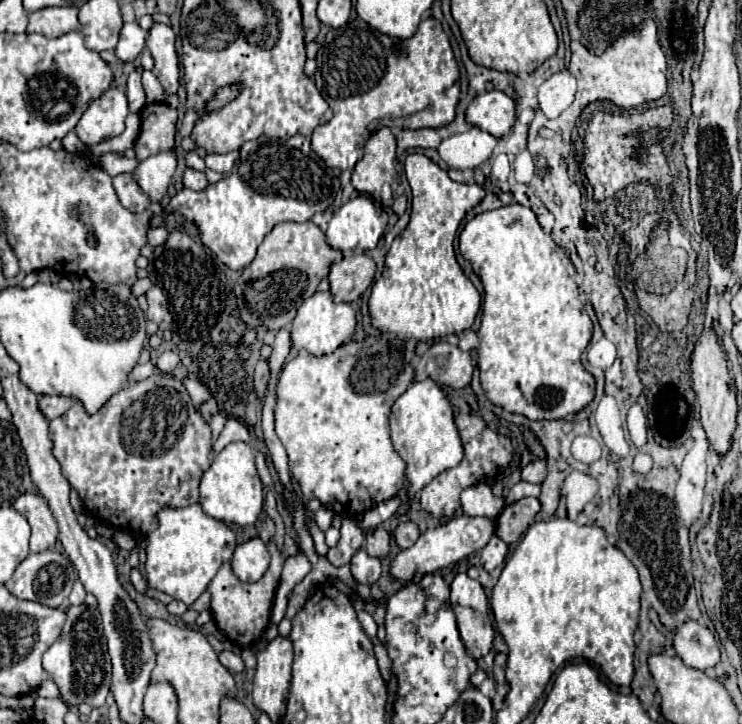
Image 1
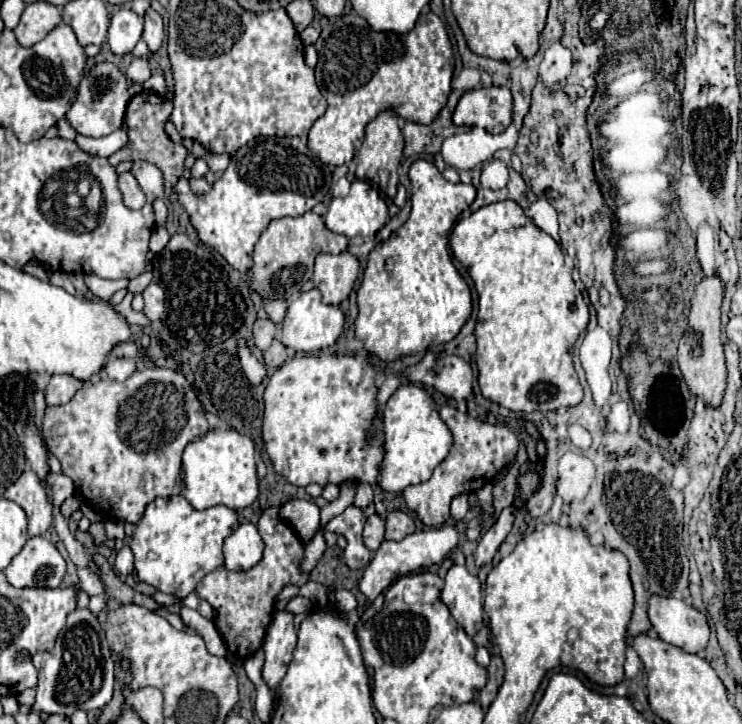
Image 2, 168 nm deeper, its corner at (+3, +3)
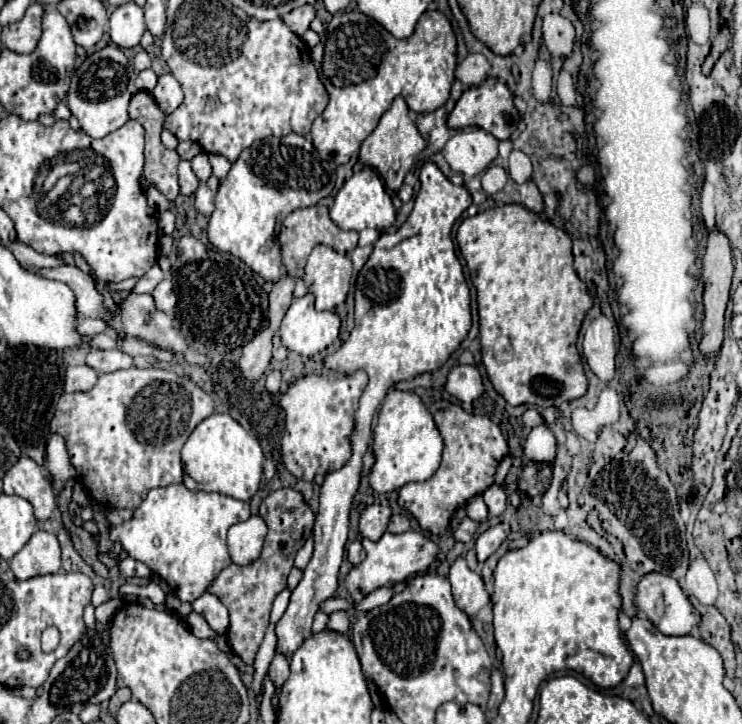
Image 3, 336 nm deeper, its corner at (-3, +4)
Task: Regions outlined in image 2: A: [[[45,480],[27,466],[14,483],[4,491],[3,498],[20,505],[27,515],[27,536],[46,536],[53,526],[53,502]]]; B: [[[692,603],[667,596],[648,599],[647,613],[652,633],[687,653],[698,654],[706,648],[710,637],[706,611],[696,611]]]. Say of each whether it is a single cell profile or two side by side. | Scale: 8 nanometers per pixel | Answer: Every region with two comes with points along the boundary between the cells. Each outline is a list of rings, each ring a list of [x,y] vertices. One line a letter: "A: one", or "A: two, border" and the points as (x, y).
A: one
B: one

